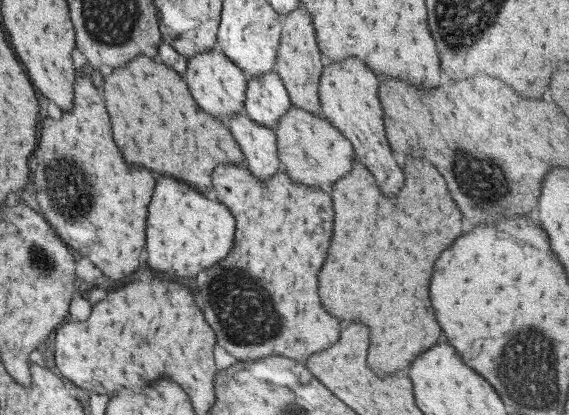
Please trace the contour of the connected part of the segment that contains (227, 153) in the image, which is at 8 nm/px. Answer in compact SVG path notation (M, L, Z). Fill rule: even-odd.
M138 55L124 69L114 69L106 77L104 95L114 139L118 139L116 145L128 165L142 165L160 175L164 173L178 181L188 181L188 185L200 193L208 193L212 189L212 171L218 165L244 161L228 124L204 113L178 72L162 63ZM154 91L164 91L164 95Z

